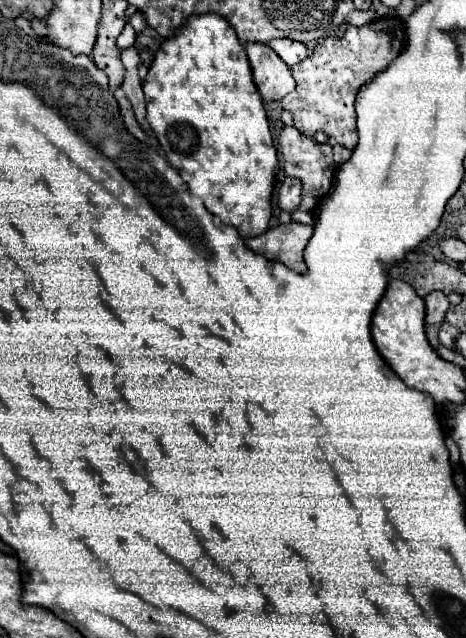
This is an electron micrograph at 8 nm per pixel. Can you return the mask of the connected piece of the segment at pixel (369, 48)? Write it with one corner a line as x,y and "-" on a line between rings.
399,16
377,18
361,28
349,26
341,38
329,36
315,44
315,50
291,68
297,88
281,100
281,108
289,110
295,128
305,136
323,130
337,144
353,150
357,146
355,98
367,80
387,68
405,48
405,24

